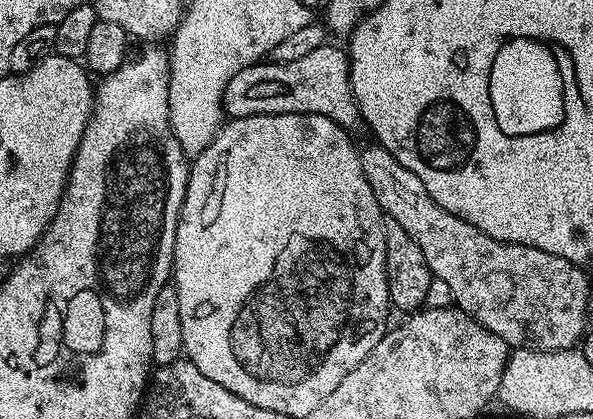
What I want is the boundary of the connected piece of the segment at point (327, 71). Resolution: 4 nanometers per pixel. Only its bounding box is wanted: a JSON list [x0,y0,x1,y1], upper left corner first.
[223,43,361,130]

